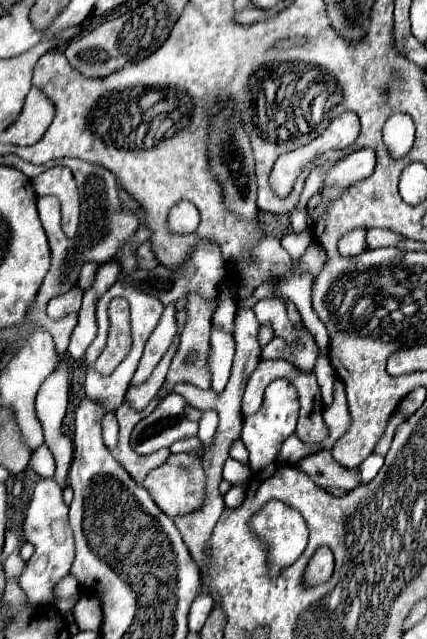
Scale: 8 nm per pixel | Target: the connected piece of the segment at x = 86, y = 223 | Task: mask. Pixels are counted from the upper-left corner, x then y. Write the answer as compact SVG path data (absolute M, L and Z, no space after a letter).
M69 159L67 167L73 169L73 177L77 177L77 189L79 189L79 199L81 199L81 223L79 223L77 237L73 241L53 243L53 247L51 247L51 269L49 269L43 285L41 285L41 289L39 289L37 305L31 313L31 325L39 325L39 327L47 329L53 335L55 347L59 353L67 351L71 333L69 333L69 327L57 327L45 315L47 301L57 297L57 295L67 293L69 289L73 289L77 285L79 269L83 267L83 263L87 263L87 261L105 263L105 261L113 259L113 255L121 251L121 247L135 235L135 231L139 227L137 213L123 207L117 181L107 169L97 167L93 163L85 163L81 159Z

